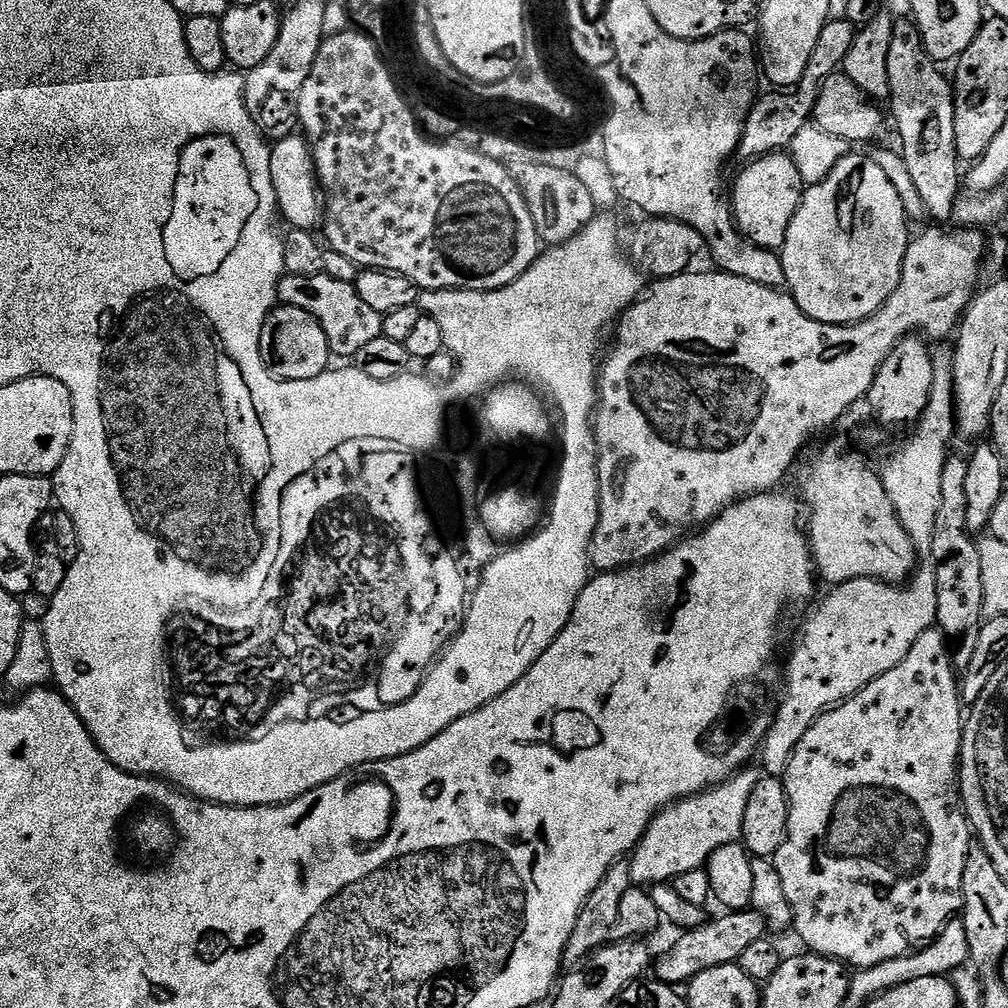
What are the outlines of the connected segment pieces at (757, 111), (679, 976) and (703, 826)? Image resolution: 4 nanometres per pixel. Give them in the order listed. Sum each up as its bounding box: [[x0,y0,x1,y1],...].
[[738,18,857,162],[655,910,766,986],[630,770,761,886]]

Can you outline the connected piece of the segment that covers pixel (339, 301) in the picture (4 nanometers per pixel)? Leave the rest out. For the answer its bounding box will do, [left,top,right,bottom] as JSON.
[276,275,384,358]

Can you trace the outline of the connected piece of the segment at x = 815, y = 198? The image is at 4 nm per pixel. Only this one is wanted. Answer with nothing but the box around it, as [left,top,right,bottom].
[778,154,910,324]

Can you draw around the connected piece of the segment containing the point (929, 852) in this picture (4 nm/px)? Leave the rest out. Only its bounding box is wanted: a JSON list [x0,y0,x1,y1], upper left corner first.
[774,626,974,970]

